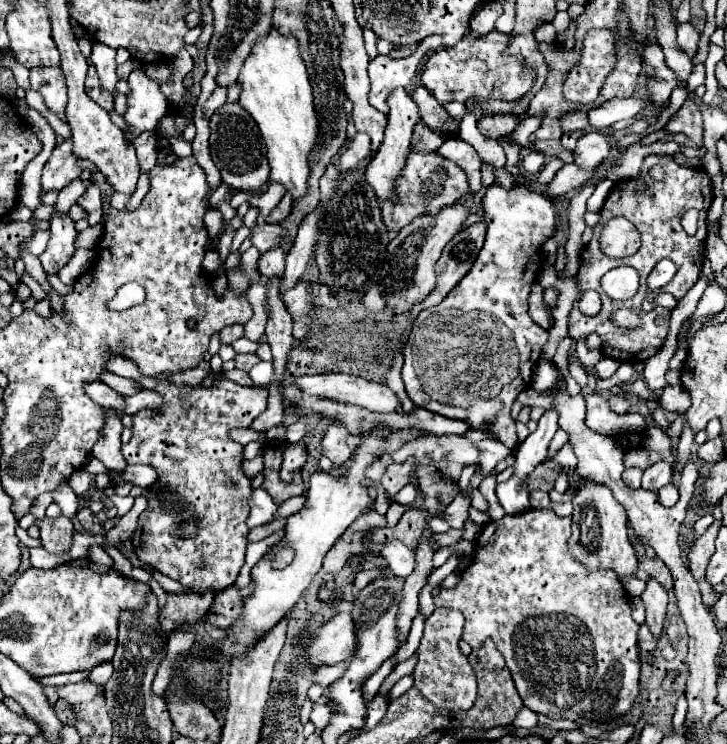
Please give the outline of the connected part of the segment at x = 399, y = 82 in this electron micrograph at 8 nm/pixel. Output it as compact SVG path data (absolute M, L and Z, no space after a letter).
M432 36L424 42L420 42L417 50L402 60L390 58L390 56L376 56L374 60L370 60L368 64L368 76L370 76L370 92L368 92L368 102L380 110L380 112L388 112L386 106L386 98L388 94L396 88L396 86L408 86L414 72L417 71L418 62L425 53L431 50L438 50L442 46L442 40Z

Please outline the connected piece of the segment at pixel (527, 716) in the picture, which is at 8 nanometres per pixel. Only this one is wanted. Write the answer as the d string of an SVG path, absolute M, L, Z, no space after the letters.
M522 708L522 710L520 710L518 714L516 714L516 718L514 718L512 726L522 726L522 728L534 728L534 726L536 726L536 714L534 714L532 710L528 710L528 708Z

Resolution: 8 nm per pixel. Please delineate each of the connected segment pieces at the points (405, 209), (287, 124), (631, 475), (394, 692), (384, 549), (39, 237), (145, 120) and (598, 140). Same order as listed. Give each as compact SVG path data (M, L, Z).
M410 152L400 178L394 182L394 190L398 194L398 202L394 202L394 204L382 202L380 208L382 208L384 224L390 230L400 232L414 218L424 216L424 214L436 214L444 206L450 206L450 204L458 202L462 196L466 196L468 194L468 178L462 168L458 168L452 160L446 160L436 152L432 152L432 154Z
M274 26L264 36L254 40L252 54L246 58L238 80L242 86L238 104L248 110L268 148L268 162L272 168L272 180L284 184L284 188L300 198L308 190L308 154L318 136L318 120L312 104L312 90L304 62L298 52L294 36L280 34Z
M628 468L624 474L622 474L624 482L630 486L630 488L640 488L640 478L642 478L642 470L640 468Z
M411 675L402 677L390 690L391 700L405 694L411 687L413 687L413 677Z
M398 540L382 542L380 544L380 554L386 558L390 570L394 574L398 574L398 576L406 576L406 574L410 574L414 570L414 564L416 564L414 550L410 550L408 546L404 546Z
M38 230L38 232L34 232L32 240L26 244L26 250L30 254L34 254L34 256L40 256L44 252L46 244L48 244L48 238L50 238L50 230Z
M134 70L128 78L128 100L126 100L126 144L132 144L136 136L148 130L156 130L158 120L168 110L168 100L160 92L160 84L150 80L142 70Z
M588 132L584 134L574 150L574 164L584 168L584 170L594 170L596 166L600 166L612 152L610 146L610 138L606 134L598 134L598 132Z

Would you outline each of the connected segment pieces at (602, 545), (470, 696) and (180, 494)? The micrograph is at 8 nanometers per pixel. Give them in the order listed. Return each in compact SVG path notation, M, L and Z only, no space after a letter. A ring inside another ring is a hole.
M582 480L584 486L576 492L572 504L574 504L574 514L572 514L572 536L568 538L568 548L572 556L584 564L590 572L594 570L614 570L618 578L624 576L636 576L638 570L638 556L634 546L628 540L626 532L626 510L620 506L612 492L606 486L592 484L590 480Z
M436 608L426 620L422 642L416 650L418 664L414 670L414 688L418 688L436 708L448 708L452 712L470 710L476 700L476 676L468 658L460 652L458 640L462 636L464 616L458 610Z
M164 374L158 380L154 392L166 396L162 400L162 408L142 408L134 414L132 438L122 446L122 454L128 464L148 464L156 468L158 484L166 486L168 502L148 502L146 510L138 518L138 528L132 536L134 552L138 560L152 564L158 572L180 582L196 594L204 594L206 590L220 592L236 582L238 572L244 564L248 536L248 494L252 492L252 482L244 476L242 470L244 446L234 442L228 432L232 428L250 428L252 420L266 408L268 390L240 386L226 378L212 378L210 386L172 384L170 374ZM188 518L198 520L198 532L184 538L180 536L178 526Z

